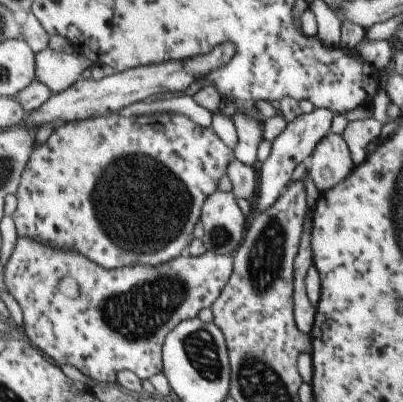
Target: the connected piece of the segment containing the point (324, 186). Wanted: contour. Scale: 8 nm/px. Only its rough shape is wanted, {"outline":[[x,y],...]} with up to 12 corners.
{"outline":[[330,133],[309,160],[320,194],[355,170],[342,134]]}

